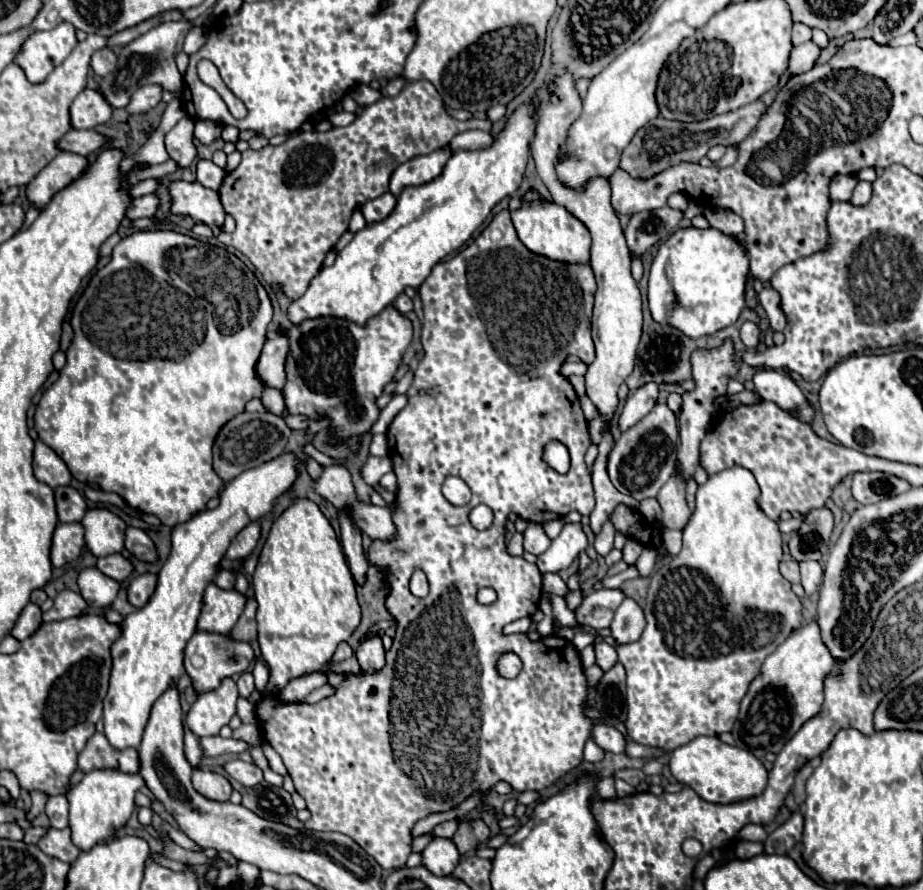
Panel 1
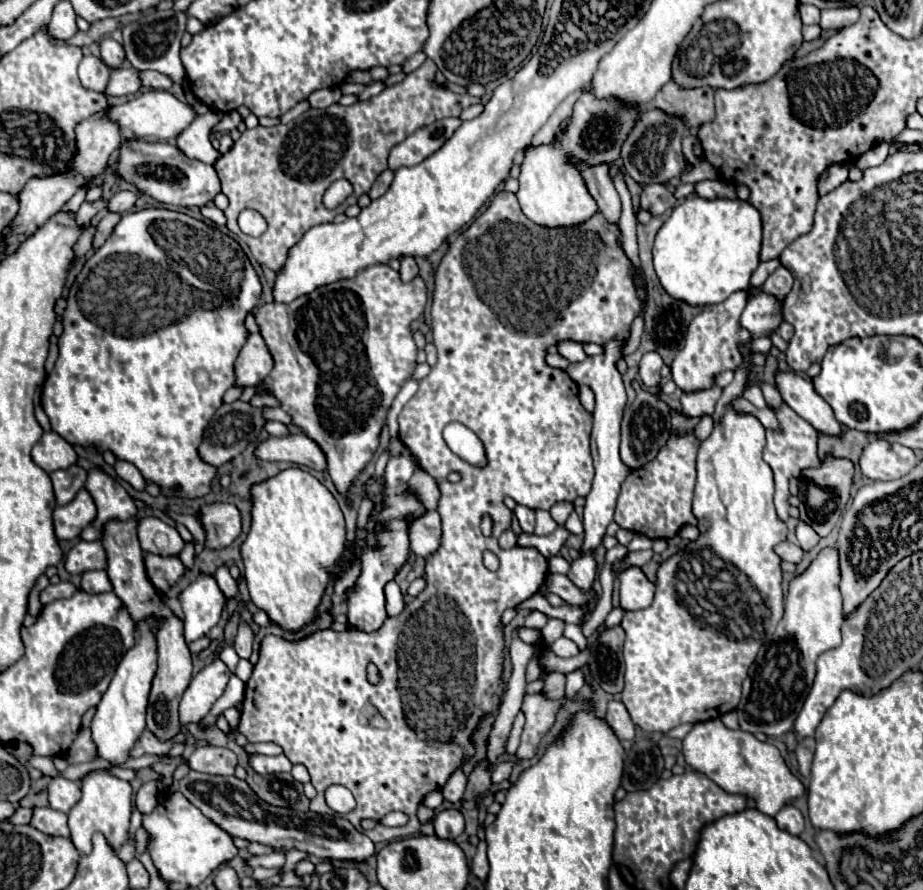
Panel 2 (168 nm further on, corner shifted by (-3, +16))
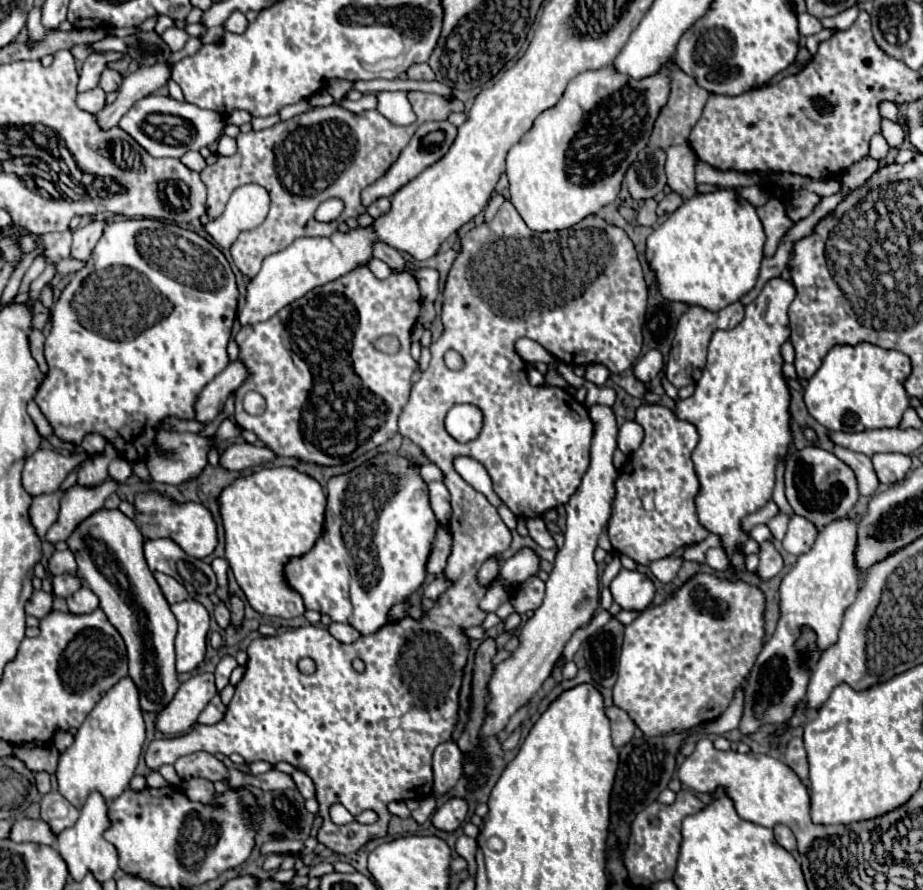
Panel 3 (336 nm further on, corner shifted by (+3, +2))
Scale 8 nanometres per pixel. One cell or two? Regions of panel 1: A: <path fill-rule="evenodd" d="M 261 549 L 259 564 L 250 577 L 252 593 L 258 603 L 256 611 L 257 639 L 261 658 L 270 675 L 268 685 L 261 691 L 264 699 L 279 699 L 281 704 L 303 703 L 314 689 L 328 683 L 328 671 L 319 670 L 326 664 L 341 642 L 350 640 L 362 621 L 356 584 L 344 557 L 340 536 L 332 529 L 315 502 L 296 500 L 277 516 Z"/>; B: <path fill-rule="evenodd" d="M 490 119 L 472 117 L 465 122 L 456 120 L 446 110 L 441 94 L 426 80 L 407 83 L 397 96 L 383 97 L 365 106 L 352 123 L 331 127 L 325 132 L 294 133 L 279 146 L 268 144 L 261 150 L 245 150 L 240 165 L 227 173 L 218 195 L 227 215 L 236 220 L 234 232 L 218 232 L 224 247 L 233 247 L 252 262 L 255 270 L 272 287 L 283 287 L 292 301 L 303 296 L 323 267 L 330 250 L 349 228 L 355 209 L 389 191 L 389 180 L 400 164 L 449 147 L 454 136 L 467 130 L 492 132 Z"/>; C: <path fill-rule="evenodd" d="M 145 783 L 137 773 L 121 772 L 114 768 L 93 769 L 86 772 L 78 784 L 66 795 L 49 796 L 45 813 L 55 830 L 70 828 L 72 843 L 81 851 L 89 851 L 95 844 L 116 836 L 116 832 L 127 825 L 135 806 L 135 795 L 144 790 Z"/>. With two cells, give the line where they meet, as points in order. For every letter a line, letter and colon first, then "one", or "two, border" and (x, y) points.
A: two, border (318, 671), (305, 673), (292, 679), (279, 692), (279, 698)
B: one
C: two, border (66, 795), (68, 811), (69, 826)

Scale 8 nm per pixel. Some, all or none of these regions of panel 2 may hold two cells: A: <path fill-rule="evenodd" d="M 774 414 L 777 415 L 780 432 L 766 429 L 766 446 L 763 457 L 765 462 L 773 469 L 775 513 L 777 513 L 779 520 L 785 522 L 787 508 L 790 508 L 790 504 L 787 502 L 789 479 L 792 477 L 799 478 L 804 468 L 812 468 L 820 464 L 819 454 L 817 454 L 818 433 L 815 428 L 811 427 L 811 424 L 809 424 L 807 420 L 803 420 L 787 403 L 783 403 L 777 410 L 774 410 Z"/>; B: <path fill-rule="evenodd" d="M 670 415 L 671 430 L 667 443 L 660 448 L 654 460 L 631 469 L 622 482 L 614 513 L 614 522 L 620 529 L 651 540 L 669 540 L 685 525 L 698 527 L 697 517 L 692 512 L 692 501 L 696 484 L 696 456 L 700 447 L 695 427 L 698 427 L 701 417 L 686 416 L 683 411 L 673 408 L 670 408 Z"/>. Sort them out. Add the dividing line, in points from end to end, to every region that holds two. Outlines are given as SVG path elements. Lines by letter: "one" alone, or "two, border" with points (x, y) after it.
A: one
B: one

